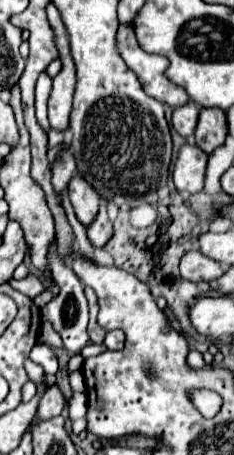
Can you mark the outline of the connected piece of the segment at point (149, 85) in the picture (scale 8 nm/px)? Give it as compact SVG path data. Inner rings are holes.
M119 27L117 41L119 41L119 53L123 61L127 63L129 69L133 69L147 95L151 95L161 103L167 103L173 109L187 105L191 101L191 97L181 87L175 87L163 75L167 69L167 57L155 53L151 55L143 51L135 39L133 27Z

